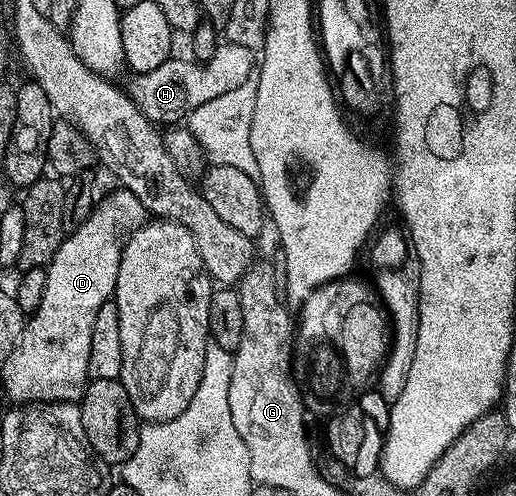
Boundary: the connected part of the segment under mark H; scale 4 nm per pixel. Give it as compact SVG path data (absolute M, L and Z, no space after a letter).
M224 41L217 44L214 55L206 62L171 57L154 71L137 74L132 79L131 87L128 87L128 93L153 124L174 125L202 103L247 84L253 78L257 65L258 55L255 50Z

